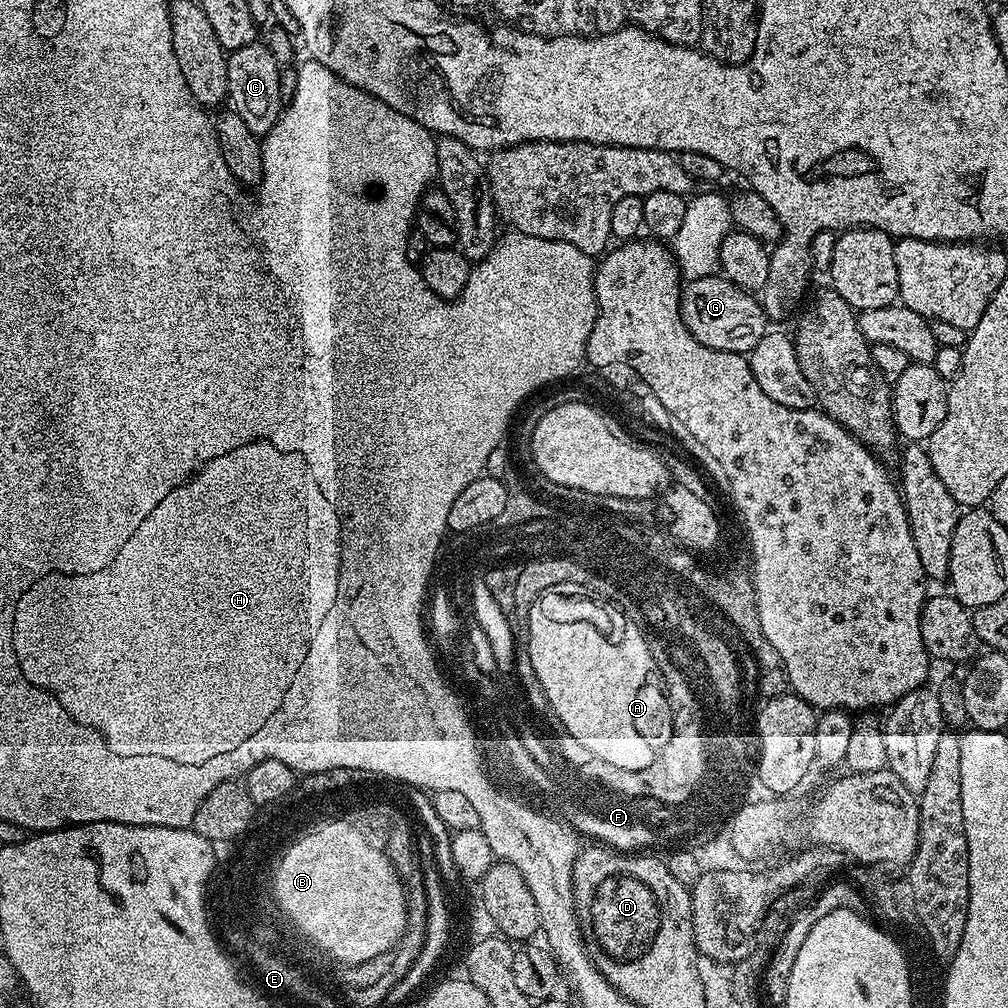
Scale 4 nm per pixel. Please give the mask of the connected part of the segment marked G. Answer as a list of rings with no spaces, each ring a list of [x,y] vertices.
[[[720,274],[689,280],[683,285],[680,317],[684,319],[686,330],[690,330],[690,334],[694,334],[698,342],[702,342],[702,346],[710,346],[710,350],[723,352],[751,352],[770,328],[763,303],[753,293],[737,284],[731,284]]]

